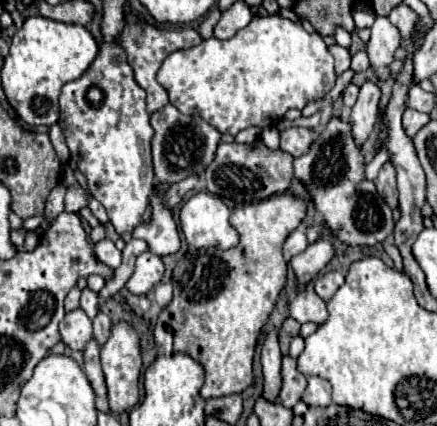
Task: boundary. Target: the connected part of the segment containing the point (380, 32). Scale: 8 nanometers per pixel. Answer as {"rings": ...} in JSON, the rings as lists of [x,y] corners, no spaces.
{"rings":[[[378,16],[370,30],[372,30],[372,36],[366,48],[366,54],[370,58],[370,68],[374,70],[378,80],[388,80],[392,78],[392,72],[388,66],[394,62],[394,52],[400,46],[402,38],[398,30],[390,24],[390,20],[384,16]]]}

